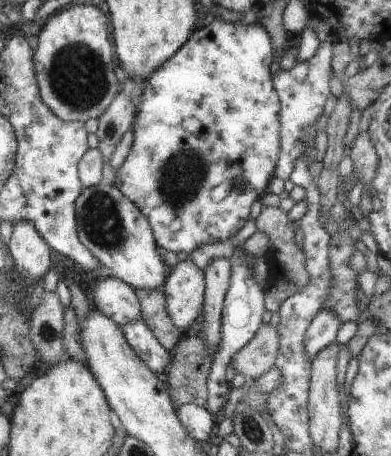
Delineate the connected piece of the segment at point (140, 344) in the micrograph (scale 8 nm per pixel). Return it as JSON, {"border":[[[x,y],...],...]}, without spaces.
{"border":[[[143,319],[122,326],[129,344],[136,350],[137,356],[149,365],[153,372],[165,378],[169,365],[173,362],[173,353],[161,344],[161,341],[153,334],[152,328],[145,324]]]}

